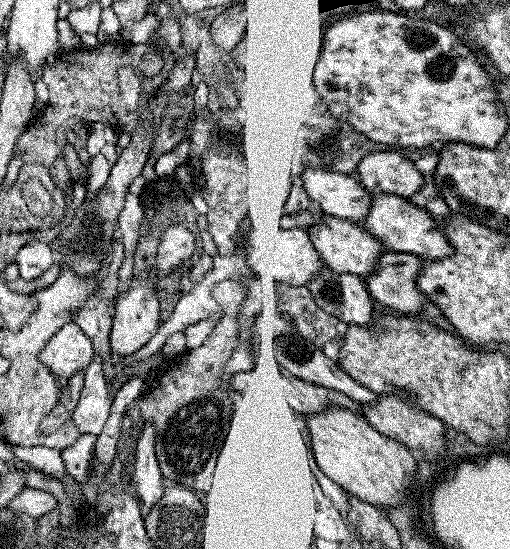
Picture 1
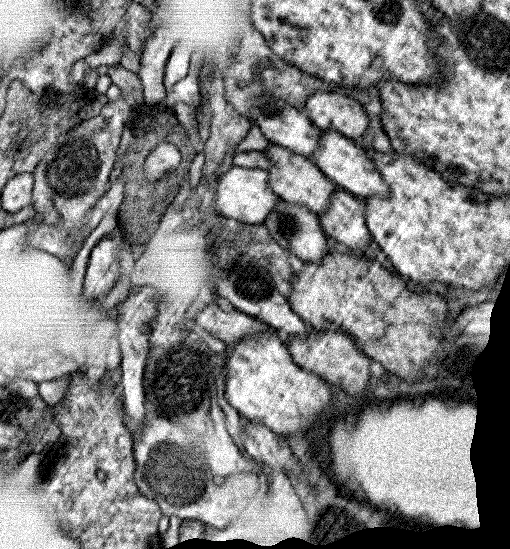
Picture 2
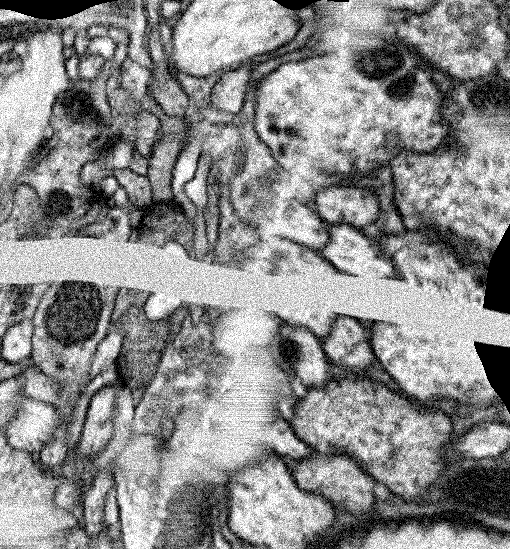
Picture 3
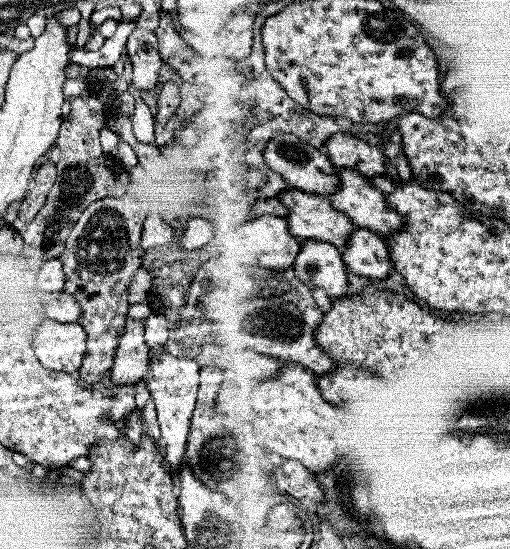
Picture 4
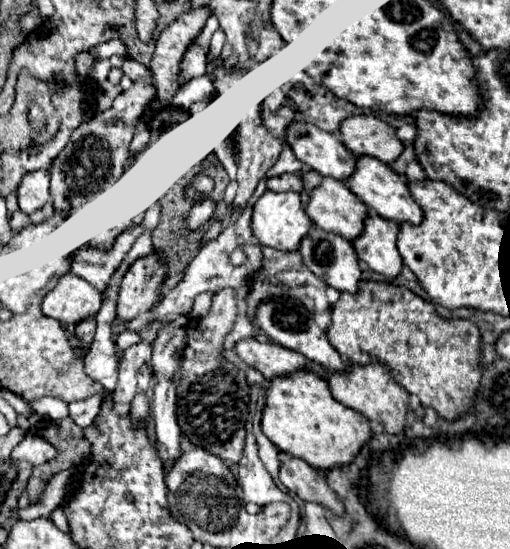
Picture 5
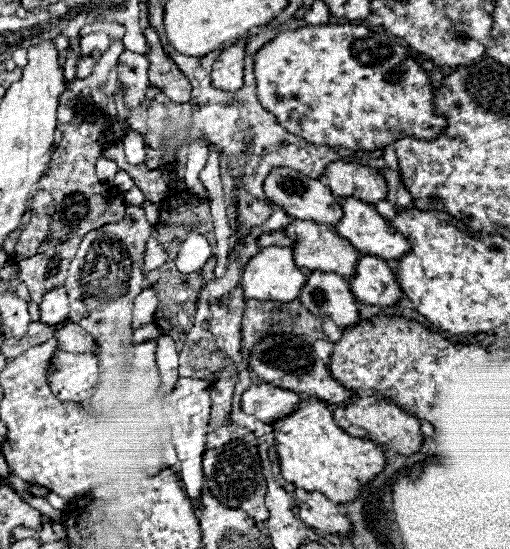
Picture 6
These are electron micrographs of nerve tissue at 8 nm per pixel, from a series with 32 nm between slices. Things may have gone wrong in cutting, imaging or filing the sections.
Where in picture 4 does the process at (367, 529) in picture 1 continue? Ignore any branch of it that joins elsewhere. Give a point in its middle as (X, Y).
(294, 479)

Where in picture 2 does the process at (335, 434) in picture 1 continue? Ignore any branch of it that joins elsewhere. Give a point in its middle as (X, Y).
(263, 384)

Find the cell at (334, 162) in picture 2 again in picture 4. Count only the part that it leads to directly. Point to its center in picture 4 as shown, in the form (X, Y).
(357, 198)

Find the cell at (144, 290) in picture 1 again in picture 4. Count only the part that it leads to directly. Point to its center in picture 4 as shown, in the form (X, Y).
(132, 353)

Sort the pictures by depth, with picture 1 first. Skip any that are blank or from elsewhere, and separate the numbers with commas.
1, 5, 2, 3, 6, 4

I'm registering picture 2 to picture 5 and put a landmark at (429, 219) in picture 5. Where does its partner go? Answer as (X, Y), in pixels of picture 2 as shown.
(398, 196)

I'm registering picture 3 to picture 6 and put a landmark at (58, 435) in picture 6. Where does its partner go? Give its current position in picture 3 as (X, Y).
(3, 481)

